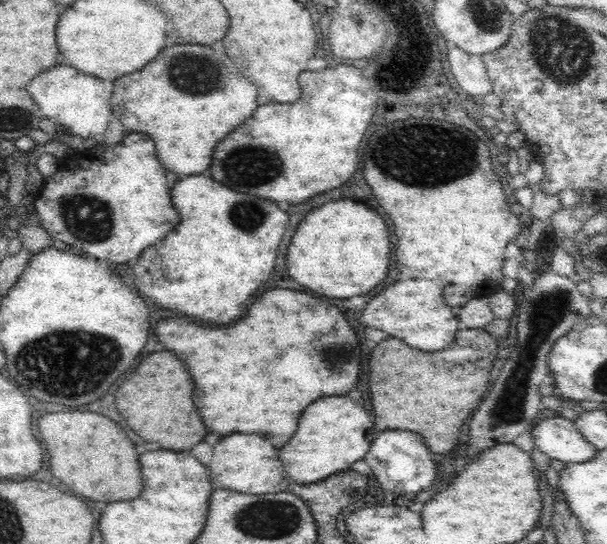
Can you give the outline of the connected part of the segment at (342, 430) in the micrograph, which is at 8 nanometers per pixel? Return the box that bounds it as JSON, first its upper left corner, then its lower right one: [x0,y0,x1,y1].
[280,396,374,486]

